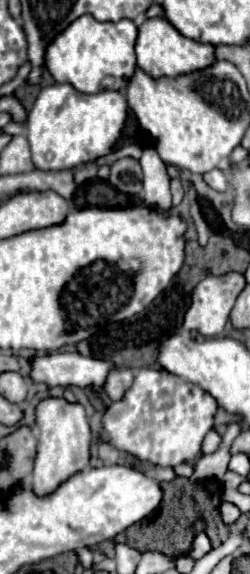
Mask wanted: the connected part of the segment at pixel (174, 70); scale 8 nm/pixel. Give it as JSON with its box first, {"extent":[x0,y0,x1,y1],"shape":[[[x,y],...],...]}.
{"extent":[136,17,214,77],"shape":[[[164,17],[146,19],[138,27],[136,55],[138,55],[138,65],[152,77],[160,77],[160,75],[176,77],[182,73],[192,73],[196,69],[204,69],[214,63],[214,47],[212,45],[200,45],[198,41],[188,41],[188,37],[178,33]]]}

